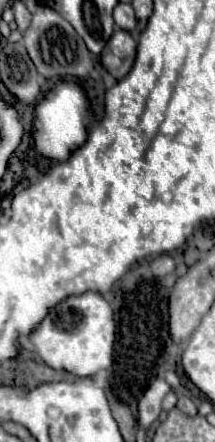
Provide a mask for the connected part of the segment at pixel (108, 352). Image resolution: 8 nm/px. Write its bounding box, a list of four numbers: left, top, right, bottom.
[30,293,114,377]

